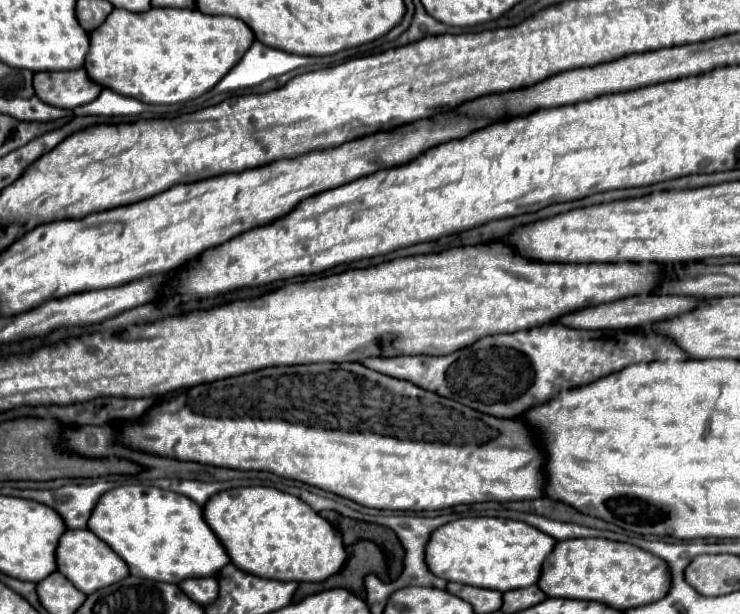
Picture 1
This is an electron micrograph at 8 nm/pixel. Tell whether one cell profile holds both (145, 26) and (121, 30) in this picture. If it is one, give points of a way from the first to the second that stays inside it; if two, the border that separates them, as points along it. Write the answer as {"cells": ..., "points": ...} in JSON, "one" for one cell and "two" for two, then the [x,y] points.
{"cells":"one","points":[[129,16]]}

